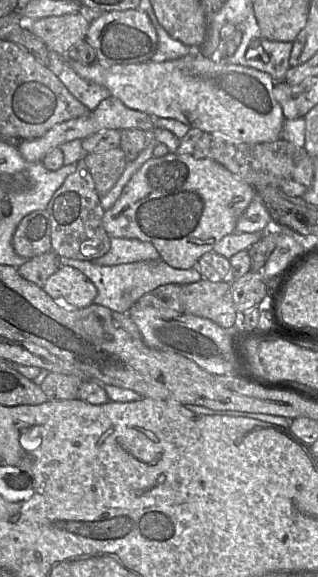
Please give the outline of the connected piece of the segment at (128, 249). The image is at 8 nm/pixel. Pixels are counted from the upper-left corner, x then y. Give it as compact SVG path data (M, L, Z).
M110 237L109 251L93 261L98 265L112 266L160 259L160 254L150 242L138 239Z

